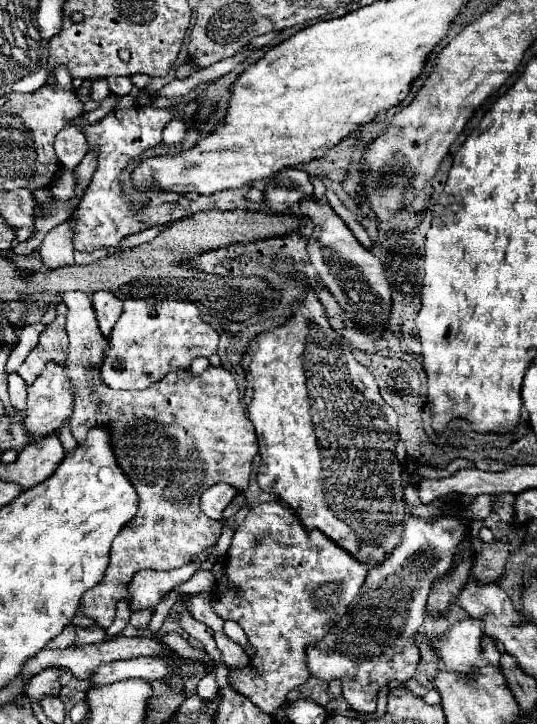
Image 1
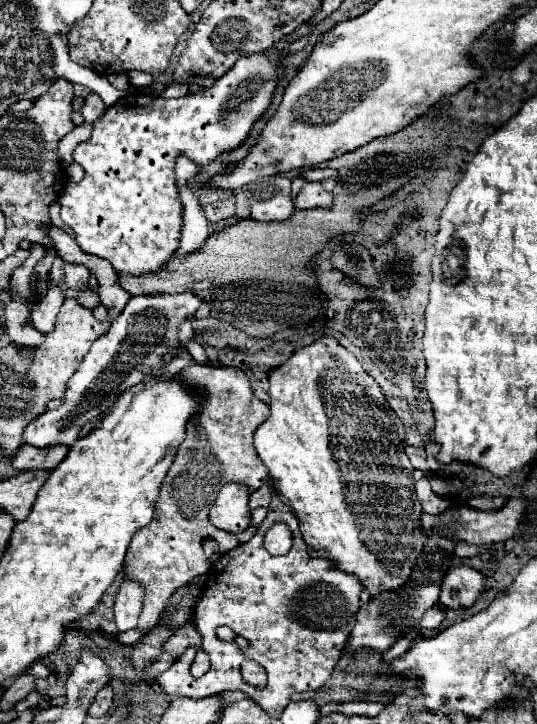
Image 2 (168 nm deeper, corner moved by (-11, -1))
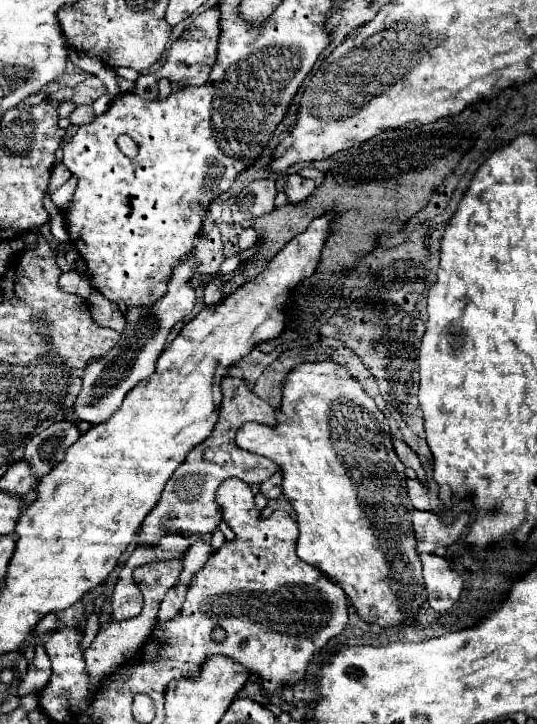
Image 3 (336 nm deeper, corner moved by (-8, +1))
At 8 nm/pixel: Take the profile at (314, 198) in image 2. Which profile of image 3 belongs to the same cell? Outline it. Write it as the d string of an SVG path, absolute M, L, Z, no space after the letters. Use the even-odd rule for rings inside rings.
M289 175L289 177L285 179L283 191L285 191L285 195L287 195L287 199L289 199L291 203L301 203L301 201L305 201L305 199L313 193L315 187L317 187L317 185L315 185L315 181L311 181L311 179L303 179L301 175Z

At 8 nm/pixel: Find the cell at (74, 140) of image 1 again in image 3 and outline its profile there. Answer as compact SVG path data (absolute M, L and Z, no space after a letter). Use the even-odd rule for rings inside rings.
M71 177L71 181L67 181L65 185L61 185L53 195L51 195L51 201L57 209L63 209L71 197L73 197L73 191L75 191L75 177Z

